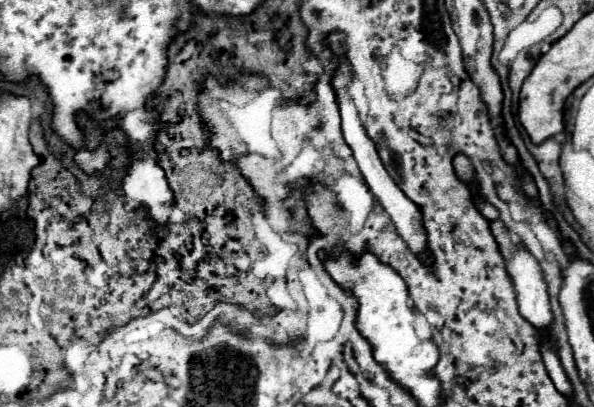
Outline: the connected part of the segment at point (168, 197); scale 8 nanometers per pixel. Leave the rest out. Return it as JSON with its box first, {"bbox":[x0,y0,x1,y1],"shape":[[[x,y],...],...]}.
{"bbox":[122,160,174,224],"shape":[[[140,160],[130,166],[130,174],[122,180],[122,188],[128,200],[136,200],[148,206],[148,216],[158,224],[166,224],[168,214],[174,208],[172,190],[164,178],[164,170],[156,166],[156,160]]]}

